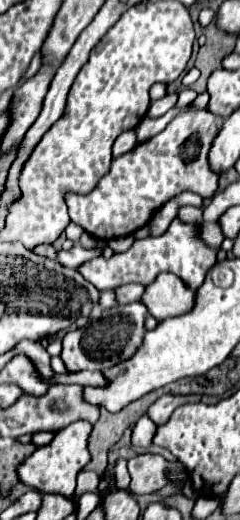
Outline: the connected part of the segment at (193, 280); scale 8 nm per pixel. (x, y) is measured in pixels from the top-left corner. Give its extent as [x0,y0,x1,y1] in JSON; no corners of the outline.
[77,219,215,291]

